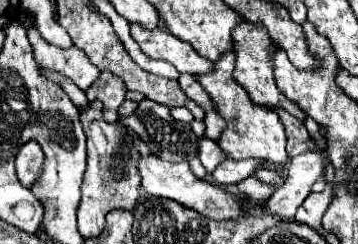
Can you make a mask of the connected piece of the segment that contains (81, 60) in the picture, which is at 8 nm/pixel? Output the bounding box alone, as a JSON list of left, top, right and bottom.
[27,27,99,89]

